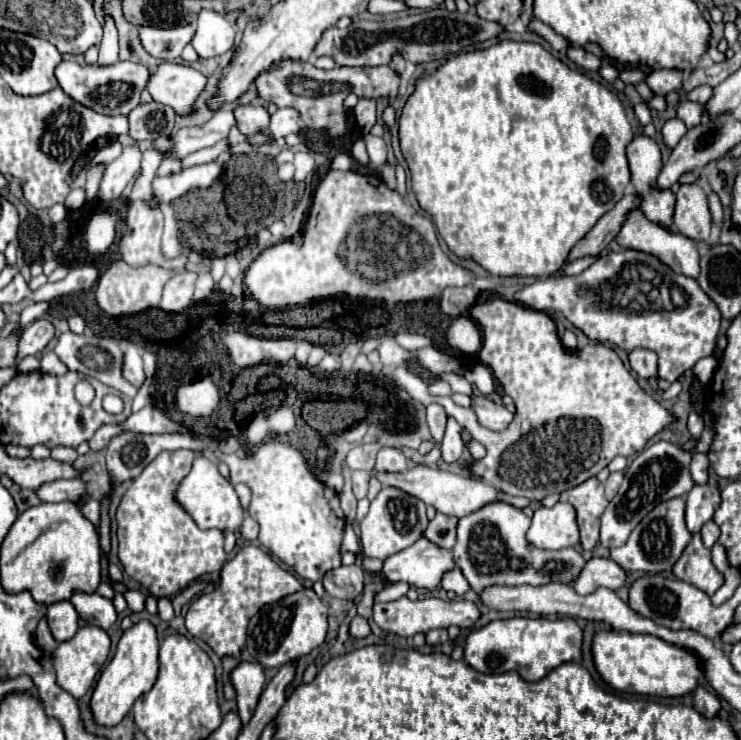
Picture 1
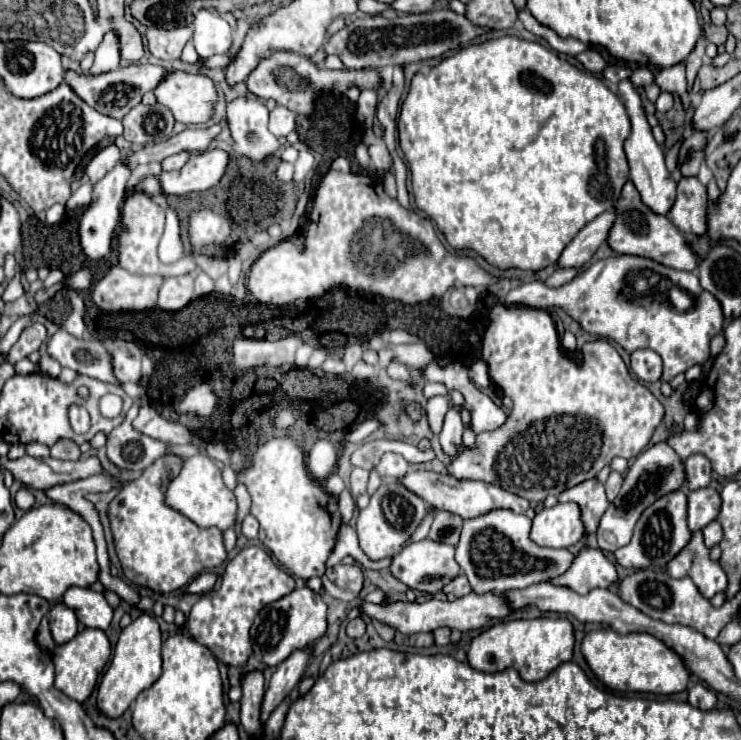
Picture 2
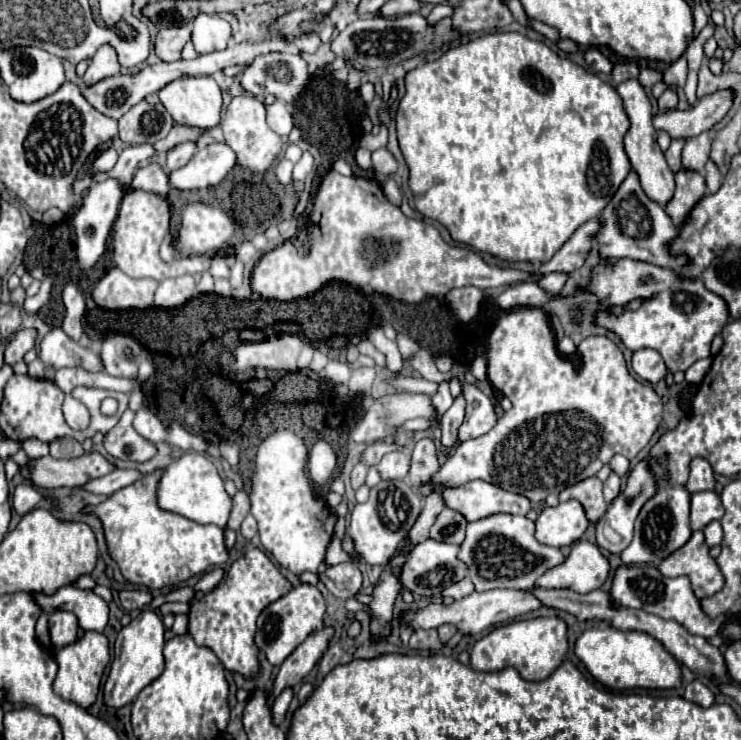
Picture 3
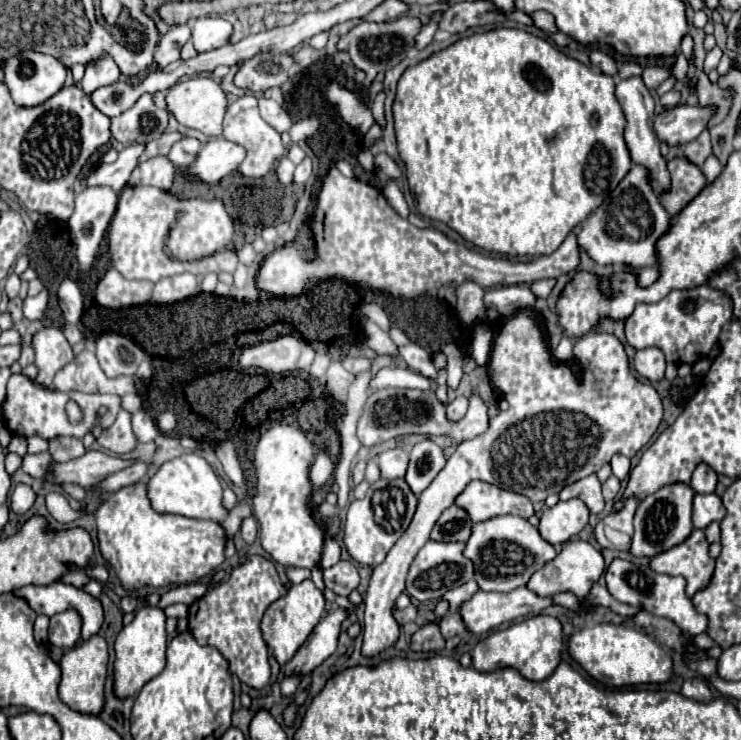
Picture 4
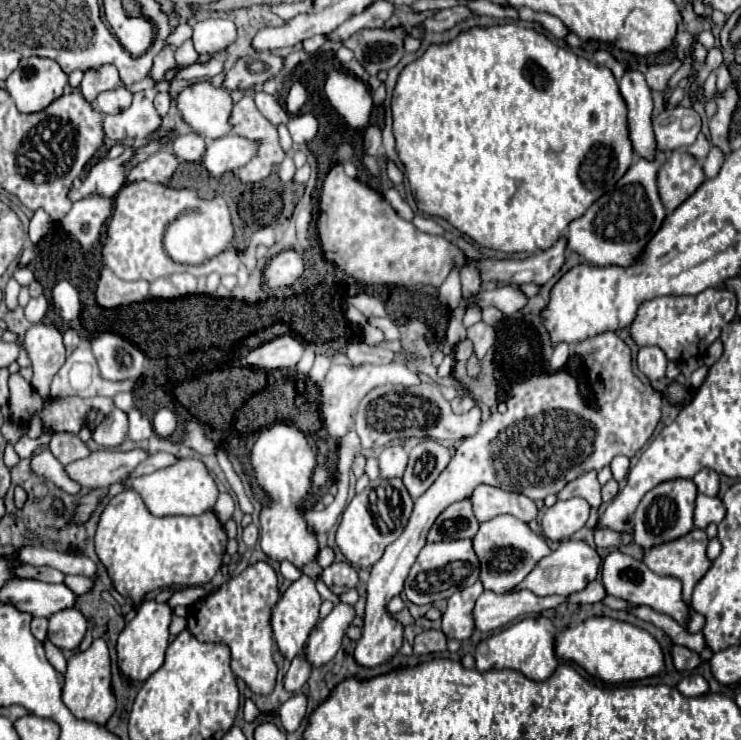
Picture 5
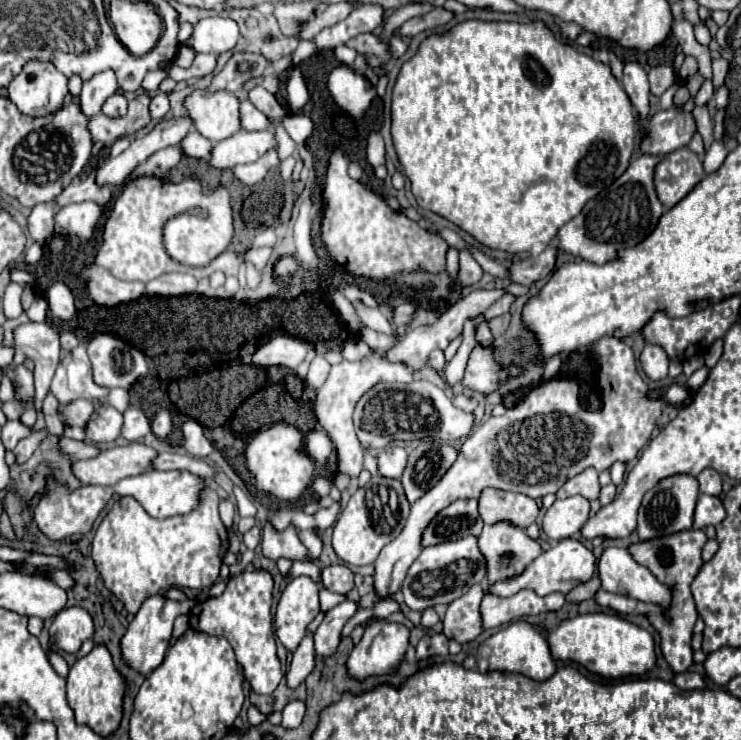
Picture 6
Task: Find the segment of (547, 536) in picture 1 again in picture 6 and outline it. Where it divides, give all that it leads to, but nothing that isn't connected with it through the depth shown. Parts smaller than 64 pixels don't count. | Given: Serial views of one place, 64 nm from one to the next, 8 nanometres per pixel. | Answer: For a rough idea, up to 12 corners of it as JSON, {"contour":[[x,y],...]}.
{"contour":[[584,496],[556,500],[542,530],[554,542],[580,532],[590,502]]}

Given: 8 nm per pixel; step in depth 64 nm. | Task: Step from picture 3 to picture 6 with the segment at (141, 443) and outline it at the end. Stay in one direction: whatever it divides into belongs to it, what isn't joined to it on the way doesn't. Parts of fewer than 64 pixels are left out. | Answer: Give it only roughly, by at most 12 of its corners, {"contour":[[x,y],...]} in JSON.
{"contour":[[102,406],[86,424],[86,438],[110,444],[120,436],[122,412]]}

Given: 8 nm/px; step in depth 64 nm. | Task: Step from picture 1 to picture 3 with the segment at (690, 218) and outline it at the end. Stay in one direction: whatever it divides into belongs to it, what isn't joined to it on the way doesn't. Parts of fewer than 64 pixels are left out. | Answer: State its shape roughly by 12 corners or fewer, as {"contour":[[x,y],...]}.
{"contour":[[680,170],[666,214],[684,226],[688,210],[706,194],[698,172]]}

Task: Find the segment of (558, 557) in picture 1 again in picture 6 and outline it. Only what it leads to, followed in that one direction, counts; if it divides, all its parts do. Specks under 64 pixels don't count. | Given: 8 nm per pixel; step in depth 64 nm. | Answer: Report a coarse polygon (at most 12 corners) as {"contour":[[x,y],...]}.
{"contour":[[512,522],[484,524],[488,582],[516,578],[542,554]]}

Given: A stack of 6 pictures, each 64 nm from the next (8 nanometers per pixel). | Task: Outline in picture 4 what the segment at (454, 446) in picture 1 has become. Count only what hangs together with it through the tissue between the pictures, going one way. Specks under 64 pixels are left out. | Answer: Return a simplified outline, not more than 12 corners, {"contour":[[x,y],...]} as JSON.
{"contour":[[458,396],[446,408],[448,420],[458,422],[466,414],[468,398]]}

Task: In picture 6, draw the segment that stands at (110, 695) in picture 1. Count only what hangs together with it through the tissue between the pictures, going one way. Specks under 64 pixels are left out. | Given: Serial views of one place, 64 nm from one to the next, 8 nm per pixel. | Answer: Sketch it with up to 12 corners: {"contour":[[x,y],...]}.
{"contour":[[144,600],[120,640],[122,660],[142,676],[166,654],[174,618],[196,602]]}

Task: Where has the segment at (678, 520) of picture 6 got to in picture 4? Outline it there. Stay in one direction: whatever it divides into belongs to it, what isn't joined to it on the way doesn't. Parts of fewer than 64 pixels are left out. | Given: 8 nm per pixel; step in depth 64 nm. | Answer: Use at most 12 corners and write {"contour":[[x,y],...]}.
{"contour":[[688,484],[648,494],[630,556],[654,558],[692,532]]}

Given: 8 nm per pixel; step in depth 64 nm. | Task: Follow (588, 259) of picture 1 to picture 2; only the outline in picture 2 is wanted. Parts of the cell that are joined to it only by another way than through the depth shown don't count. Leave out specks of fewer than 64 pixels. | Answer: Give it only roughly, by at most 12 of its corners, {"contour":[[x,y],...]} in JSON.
{"contour":[[558,268],[546,280],[556,288],[570,282],[578,268]]}

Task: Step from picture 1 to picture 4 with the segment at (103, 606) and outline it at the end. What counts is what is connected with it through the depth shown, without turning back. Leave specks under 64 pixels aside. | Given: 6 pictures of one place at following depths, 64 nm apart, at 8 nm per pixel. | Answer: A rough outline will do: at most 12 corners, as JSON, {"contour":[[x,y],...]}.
{"contour":[[70,584],[24,586],[14,594],[36,614],[76,610],[84,640],[104,624],[100,600]]}

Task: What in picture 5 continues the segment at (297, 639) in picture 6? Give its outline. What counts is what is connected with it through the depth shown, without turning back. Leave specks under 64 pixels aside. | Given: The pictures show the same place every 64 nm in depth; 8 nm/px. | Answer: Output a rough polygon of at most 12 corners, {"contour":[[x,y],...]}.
{"contour":[[310,576],[290,584],[270,616],[280,654],[302,652],[320,618]]}

